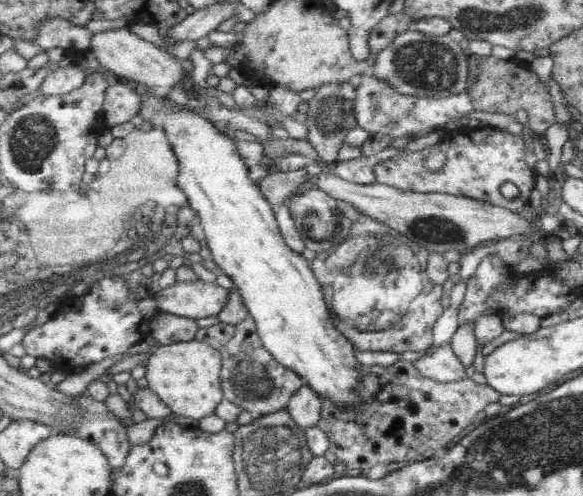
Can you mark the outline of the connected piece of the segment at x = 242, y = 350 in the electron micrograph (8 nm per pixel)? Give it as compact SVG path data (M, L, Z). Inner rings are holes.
M248 316L238 324L219 320L216 325L202 327L196 334L196 340L220 350L223 357L221 376L224 397L250 412L254 419L287 409L292 396L307 384L294 370L283 366L263 346L253 317Z

